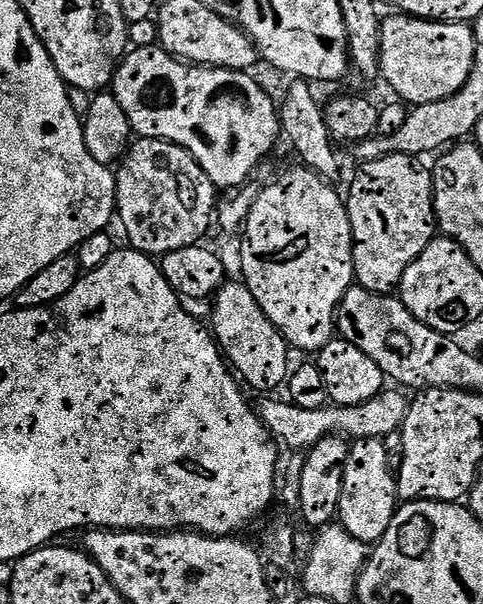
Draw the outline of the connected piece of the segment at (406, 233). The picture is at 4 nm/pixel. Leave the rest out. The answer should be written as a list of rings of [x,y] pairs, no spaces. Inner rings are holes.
[[[390,154],[372,162],[362,163],[359,175],[351,182],[351,195],[346,195],[347,215],[353,232],[353,264],[355,282],[369,292],[390,294],[398,291],[405,268],[421,256],[424,248],[437,234],[435,220],[435,180],[430,169],[409,154]]]

